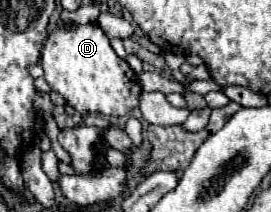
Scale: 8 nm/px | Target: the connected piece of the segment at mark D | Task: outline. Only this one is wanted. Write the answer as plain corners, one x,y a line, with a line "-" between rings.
85,24
73,30
55,28
41,52
43,78
53,92
61,94
77,112
99,112
105,116
125,116
139,106
141,84
129,64
115,54
99,24

